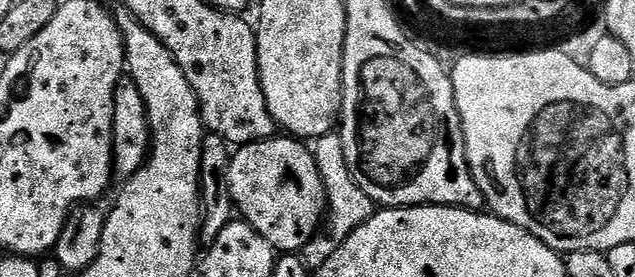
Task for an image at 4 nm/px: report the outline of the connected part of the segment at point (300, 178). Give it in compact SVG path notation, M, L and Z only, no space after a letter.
M289 134L240 145L229 161L227 182L240 219L267 238L278 253L300 253L301 248L318 235L326 219L325 187L323 178L319 178L319 166L315 166L312 151Z

